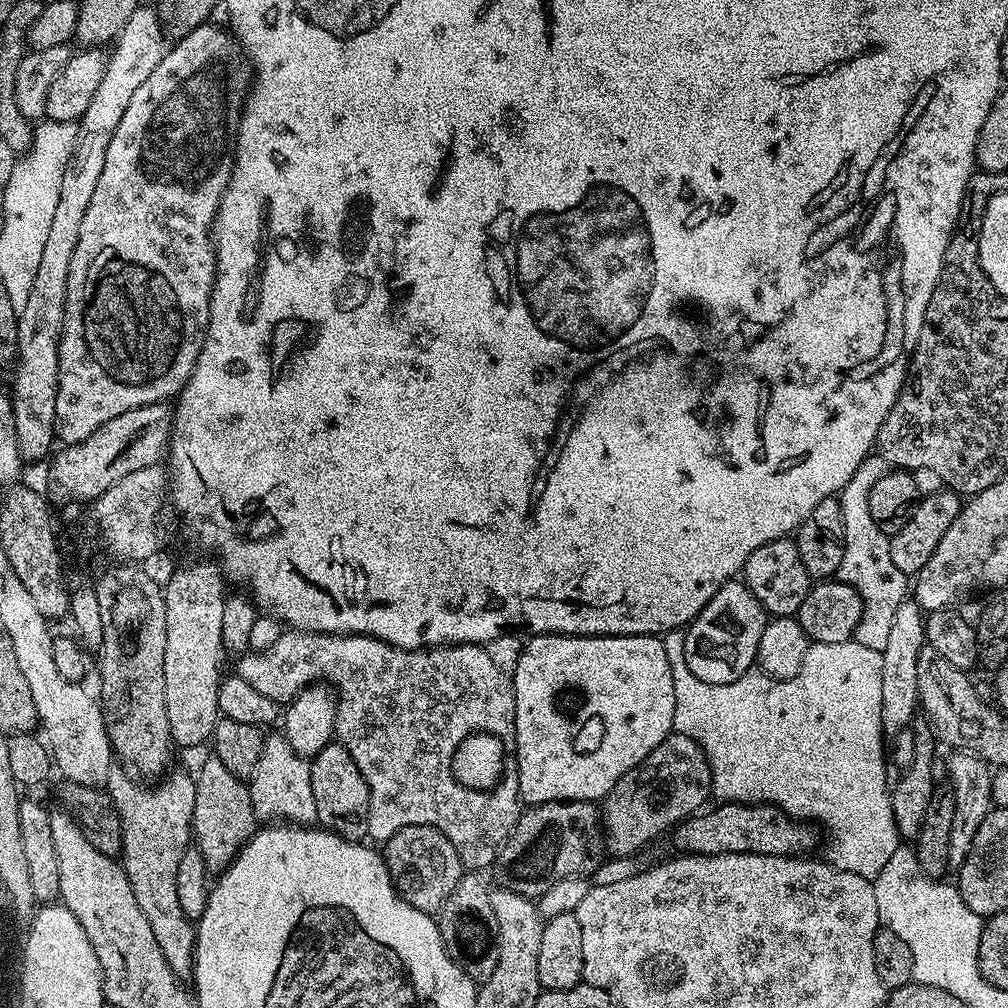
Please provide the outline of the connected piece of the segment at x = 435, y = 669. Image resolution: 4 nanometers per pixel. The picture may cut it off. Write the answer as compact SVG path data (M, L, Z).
M284 630L278 642L268 650L261 652L247 651L239 657L240 660L234 668L235 675L246 678L254 690L259 690L266 694L274 703L284 706L288 701L293 700L300 689L307 688L308 685L323 682L331 686L336 693L336 735L335 739L344 745L346 750L350 750L350 758L354 758L354 766L362 770L362 778L366 778L366 786L370 790L370 814L368 815L368 836L371 839L387 842L398 830L406 826L430 826L436 828L458 850L460 861L468 870L491 869L496 863L496 855L508 840L508 836L514 830L517 820L520 818L522 804L520 801L520 791L518 790L518 766L508 768L506 780L502 774L496 774L496 778L486 784L486 786L472 786L464 782L458 772L456 772L456 756L462 750L462 746L478 736L504 736L510 742L516 742L516 691L512 689L512 677L507 672L498 670L494 662L490 659L487 647L479 644L445 644L435 648L399 648L393 644L374 638L373 636L335 636L329 632L298 632L295 630Z

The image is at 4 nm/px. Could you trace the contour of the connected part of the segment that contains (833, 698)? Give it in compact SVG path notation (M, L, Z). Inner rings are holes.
M683 631L665 632L662 639L666 650L666 662L670 662L670 670L674 674L674 722L672 726L675 731L686 734L686 738L694 738L694 742L698 742L698 746L706 754L712 771L712 796L715 799L718 798L717 801L730 804L772 804L776 808L781 808L787 816L794 816L801 822L815 822L826 833L827 863L871 881L875 880L878 874L882 874L882 866L886 866L894 850L902 844L900 831L894 822L890 779L888 780L887 774L884 773L886 737L882 726L882 652L869 650L855 638L846 642L809 643L806 658L802 658L802 670L798 670L794 678L776 680L763 670L749 670L746 674L742 674L742 678L734 682L711 684L702 682L702 678L694 678L694 674L690 674L684 657Z

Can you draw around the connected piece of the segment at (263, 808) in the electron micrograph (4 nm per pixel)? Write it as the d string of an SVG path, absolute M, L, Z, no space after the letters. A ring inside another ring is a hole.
M282 734L264 736L261 757L247 781L250 802L257 817L264 822L287 822L292 826L312 826L317 823L314 806L314 786L310 786L311 763L299 756Z

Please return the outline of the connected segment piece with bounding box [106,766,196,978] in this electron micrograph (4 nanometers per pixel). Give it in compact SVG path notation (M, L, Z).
M120 766L112 767L106 783L108 796L114 802L122 822L119 859L130 882L130 890L134 890L134 898L138 898L138 906L142 906L142 914L146 914L150 930L154 930L154 939L162 950L162 958L166 958L174 975L188 978L192 975L192 965L196 958L196 924L189 920L186 914L182 914L182 902L178 902L178 870L185 863L190 851L190 841L193 839L192 811L196 797L196 781L184 772L169 771L159 782L153 783L156 784L153 788L147 788L144 784L135 784L123 770L125 771Z

